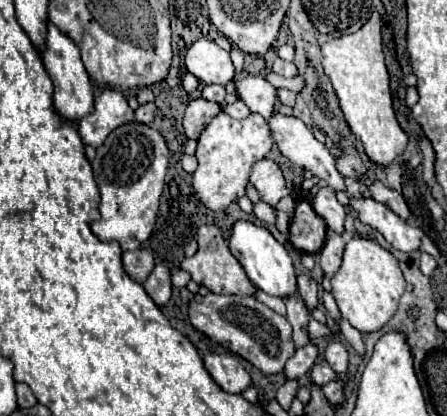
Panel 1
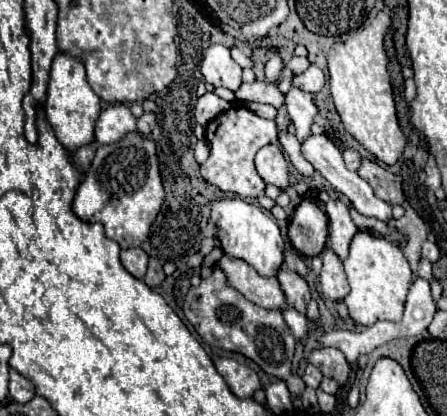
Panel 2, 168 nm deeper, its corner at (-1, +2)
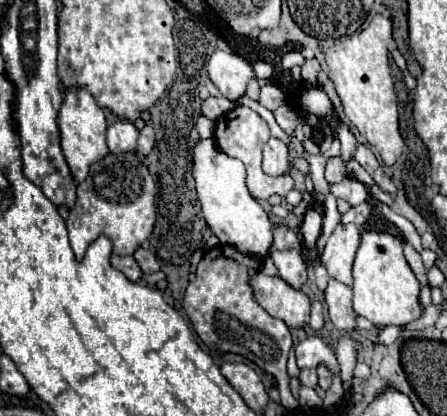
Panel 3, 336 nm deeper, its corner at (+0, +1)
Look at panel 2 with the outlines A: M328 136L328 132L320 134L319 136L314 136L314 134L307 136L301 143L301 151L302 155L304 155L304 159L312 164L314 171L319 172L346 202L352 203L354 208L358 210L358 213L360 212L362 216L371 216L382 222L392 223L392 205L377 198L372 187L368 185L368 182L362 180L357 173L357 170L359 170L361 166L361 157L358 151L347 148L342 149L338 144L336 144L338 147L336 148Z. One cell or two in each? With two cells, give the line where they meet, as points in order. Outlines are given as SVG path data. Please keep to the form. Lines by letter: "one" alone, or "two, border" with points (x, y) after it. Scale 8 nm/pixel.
A: two, border (342, 149), (341, 153), (344, 164), (350, 170), (356, 172)

